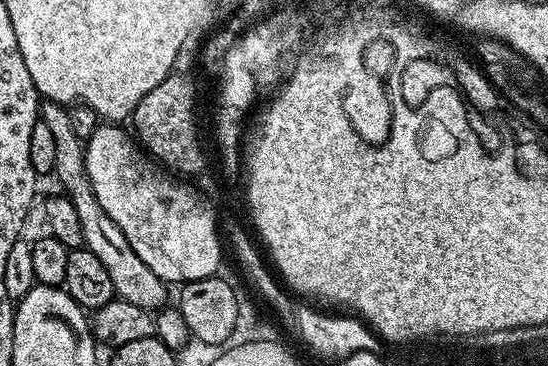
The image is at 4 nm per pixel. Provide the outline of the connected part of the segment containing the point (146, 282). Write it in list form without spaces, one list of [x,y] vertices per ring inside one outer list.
[[[43,100],[40,105],[40,120],[50,128],[56,139],[54,173],[62,180],[62,185],[67,190],[62,189],[76,207],[76,214],[80,217],[80,227],[83,228],[85,248],[91,249],[96,255],[96,259],[100,259],[100,263],[104,263],[105,269],[108,270],[108,279],[112,279],[112,287],[121,300],[147,311],[161,310],[167,304],[167,282],[158,278],[156,271],[152,271],[148,267],[148,263],[144,263],[144,259],[140,259],[140,255],[136,255],[136,251],[132,251],[132,243],[128,243],[128,239],[124,239],[124,231],[120,231],[120,227],[116,227],[116,223],[112,223],[112,219],[108,219],[100,207],[86,174],[84,141],[83,138],[76,135],[76,131],[72,131],[69,108],[57,101]]]

